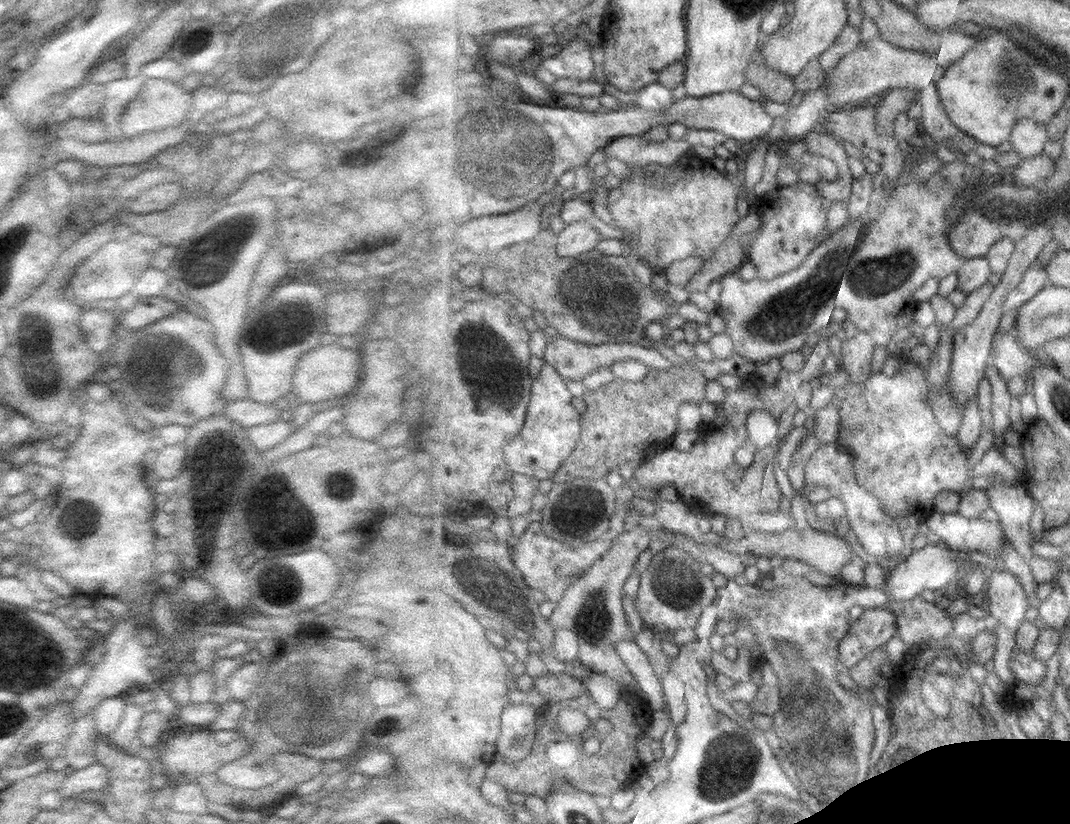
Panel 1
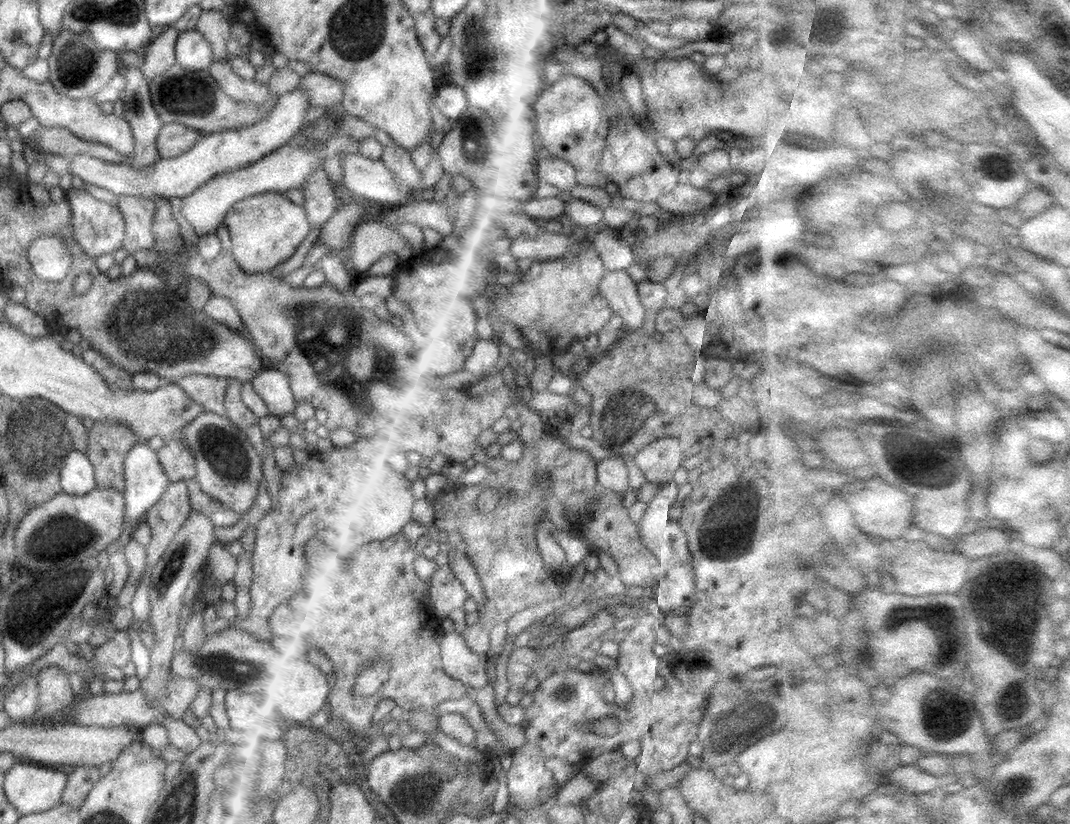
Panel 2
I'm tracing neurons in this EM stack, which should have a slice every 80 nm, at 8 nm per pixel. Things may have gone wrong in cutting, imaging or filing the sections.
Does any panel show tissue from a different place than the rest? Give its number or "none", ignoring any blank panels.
none

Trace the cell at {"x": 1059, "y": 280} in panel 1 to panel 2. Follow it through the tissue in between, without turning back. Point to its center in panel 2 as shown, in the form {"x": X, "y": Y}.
{"x": 21, "y": 367}

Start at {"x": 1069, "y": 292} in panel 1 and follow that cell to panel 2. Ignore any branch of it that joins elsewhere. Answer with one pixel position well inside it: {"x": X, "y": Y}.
{"x": 227, "y": 470}

